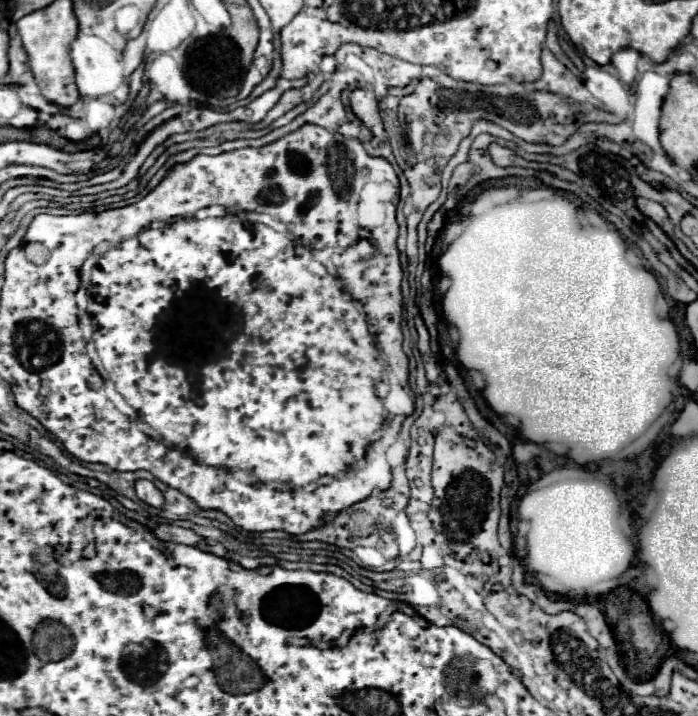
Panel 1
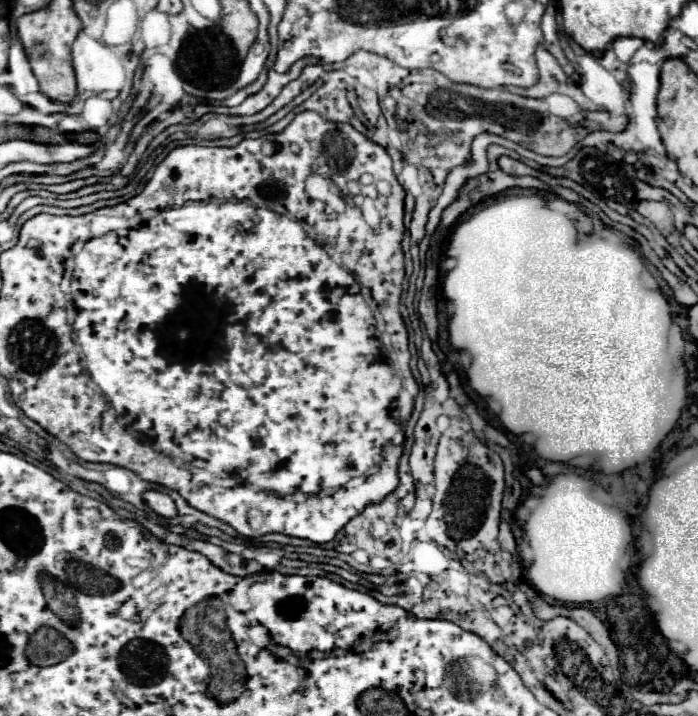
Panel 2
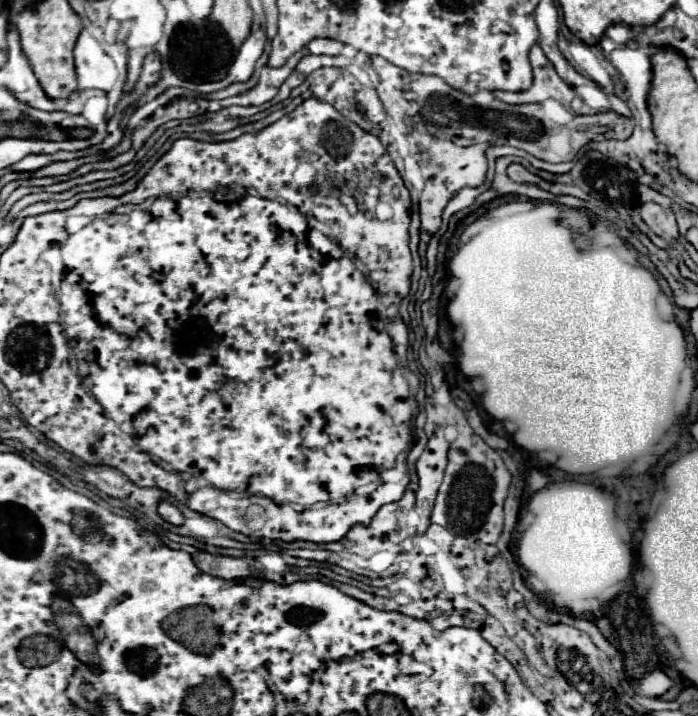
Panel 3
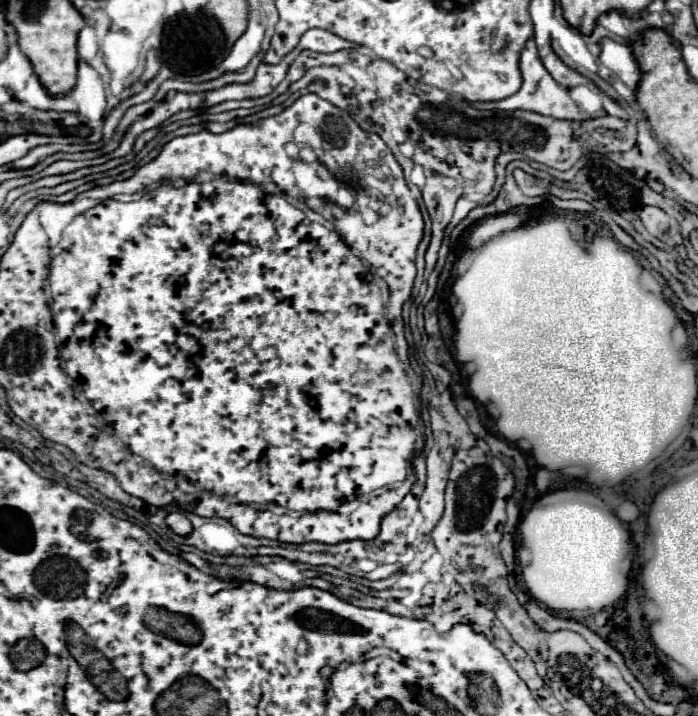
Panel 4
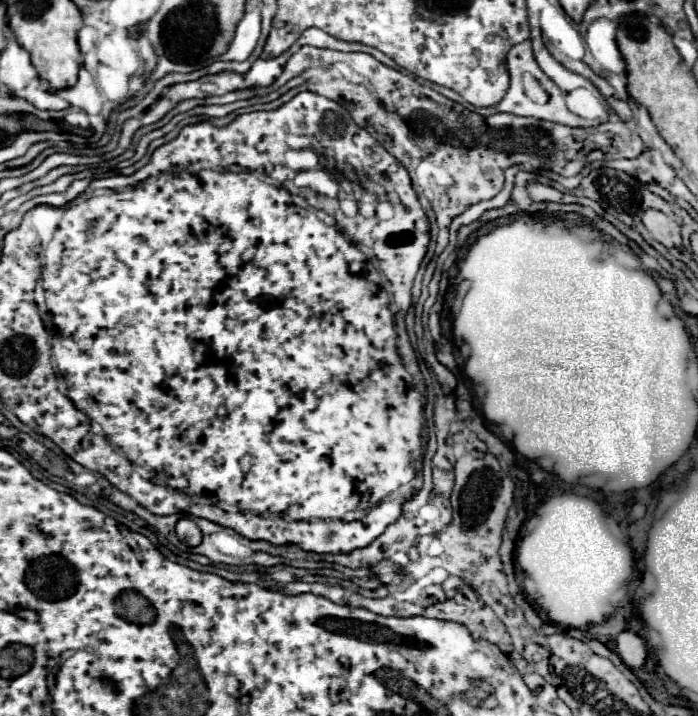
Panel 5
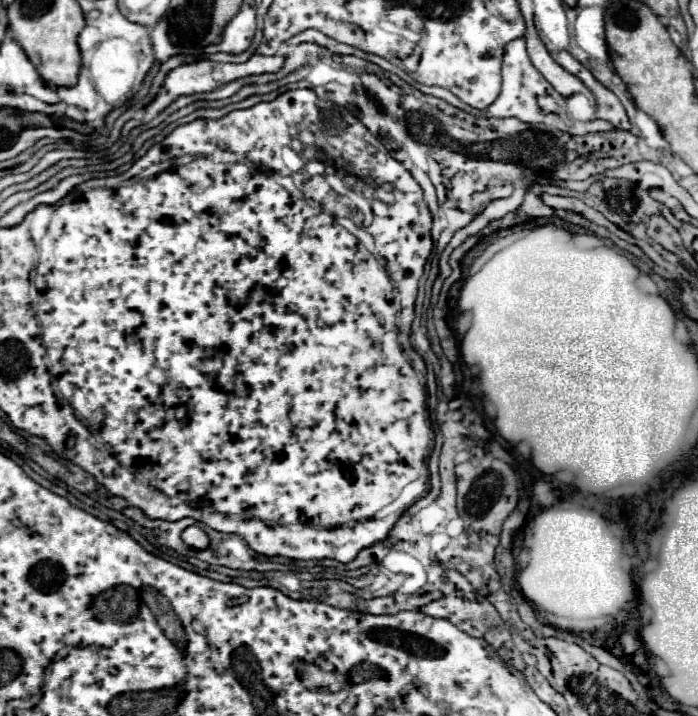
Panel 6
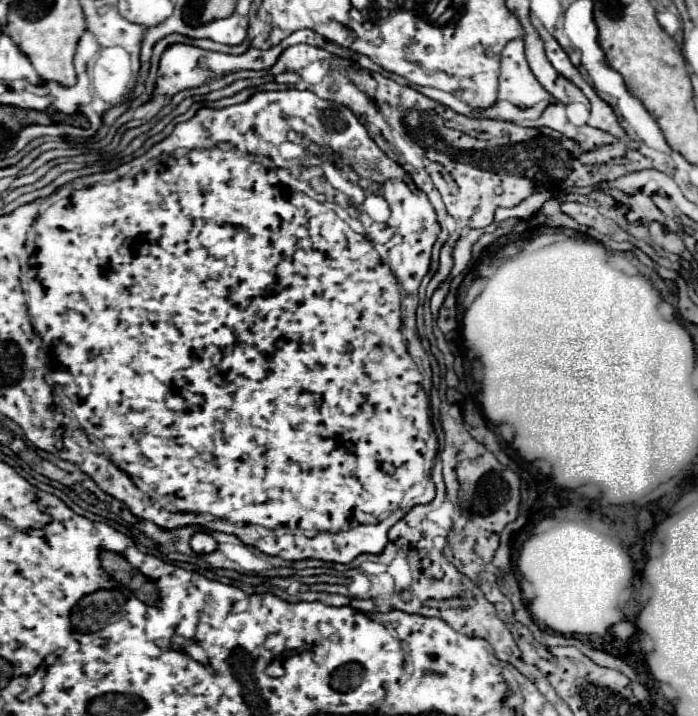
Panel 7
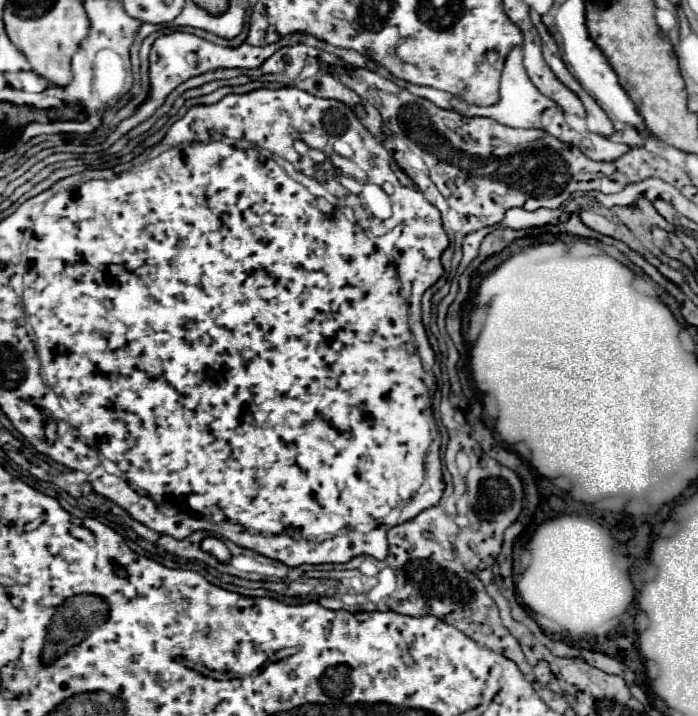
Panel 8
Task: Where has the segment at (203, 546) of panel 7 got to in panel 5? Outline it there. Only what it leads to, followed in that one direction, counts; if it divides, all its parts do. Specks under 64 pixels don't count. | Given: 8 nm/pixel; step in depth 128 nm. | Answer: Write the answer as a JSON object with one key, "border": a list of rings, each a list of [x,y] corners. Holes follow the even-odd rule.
{"border":[[[180,518],[176,522],[176,534],[188,546],[198,546],[202,542],[202,532],[190,518]]]}

